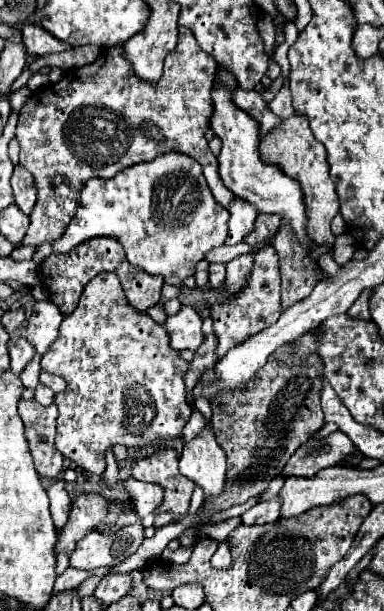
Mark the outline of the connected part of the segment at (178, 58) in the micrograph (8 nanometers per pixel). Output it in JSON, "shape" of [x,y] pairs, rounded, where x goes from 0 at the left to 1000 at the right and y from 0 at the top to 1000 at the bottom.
{"shape":[[[471,41],[461,77],[430,93],[424,123],[398,139],[372,129],[357,129],[336,100],[326,97],[326,80],[315,74],[299,74],[273,80],[273,103],[247,100],[221,110],[221,136],[201,133],[195,126],[169,126],[164,133],[138,136],[122,146],[107,146],[102,155],[81,155],[55,175],[44,201],[44,231],[55,241],[49,270],[60,270],[91,290],[96,306],[96,336],[76,355],[81,368],[60,401],[96,404],[117,394],[154,391],[159,381],[169,381],[180,362],[195,355],[206,339],[206,316],[237,290],[289,293],[326,273],[357,270],[367,264],[393,264],[409,254],[440,247],[466,247],[513,260],[529,273],[529,286],[555,322],[565,322],[581,339],[596,339],[607,316],[596,316],[596,309],[576,303],[576,290],[565,283],[565,257],[544,247],[534,227],[534,214],[544,211],[549,191],[544,152],[560,133],[560,116],[565,100],[513,74],[503,51]]]}

